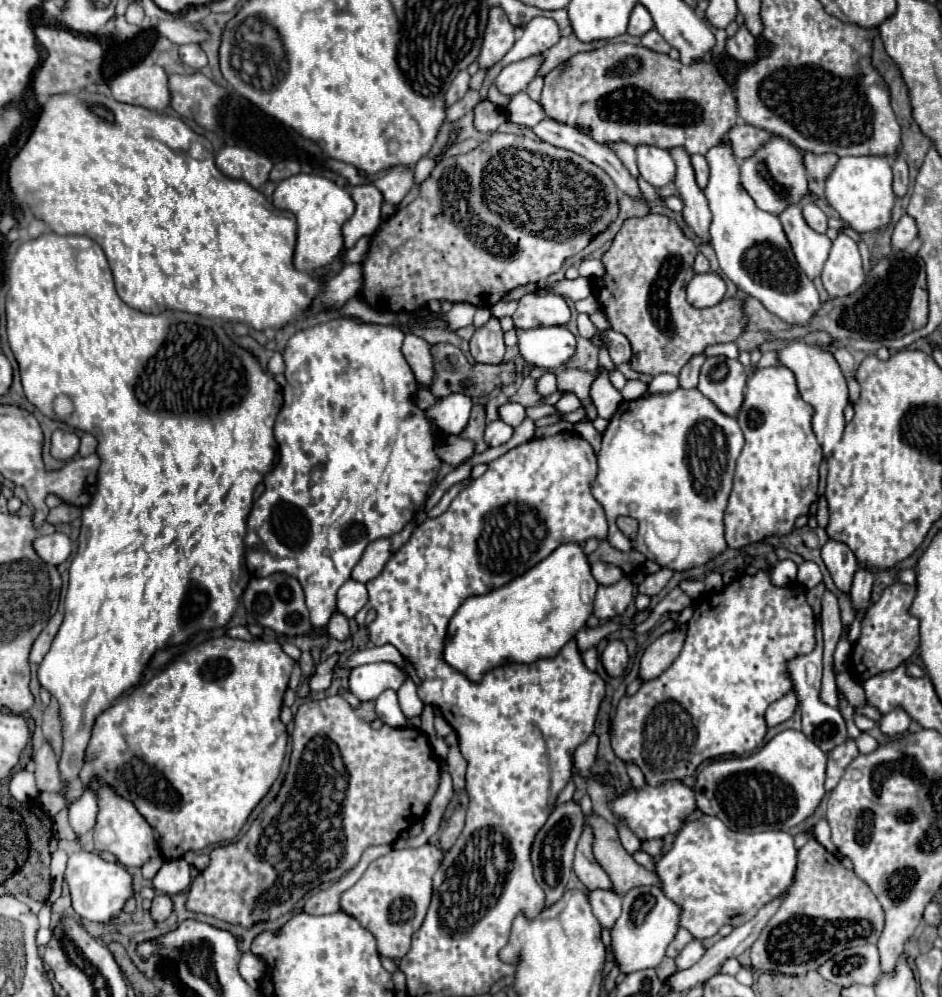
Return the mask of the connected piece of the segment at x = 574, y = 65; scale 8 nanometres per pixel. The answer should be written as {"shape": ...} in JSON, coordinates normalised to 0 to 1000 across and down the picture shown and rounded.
{"shape":[[[644,43],[632,51],[613,53],[579,77],[574,95],[576,109],[591,121],[602,125],[625,125],[632,141],[661,139],[670,145],[697,145],[710,149],[714,145],[727,145],[731,153],[748,155],[763,139],[782,123],[782,103],[778,89],[765,77],[761,67],[751,59],[740,59],[734,65],[725,65],[721,59],[712,59],[706,53],[695,53],[680,45]]]}

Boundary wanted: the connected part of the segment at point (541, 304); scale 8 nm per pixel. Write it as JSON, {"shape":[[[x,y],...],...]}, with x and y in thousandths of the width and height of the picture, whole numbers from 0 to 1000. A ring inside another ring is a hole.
{"shape":[[[562,294],[551,300],[551,308],[545,316],[547,328],[570,328],[570,326],[602,326],[606,312],[596,296],[570,296]]]}

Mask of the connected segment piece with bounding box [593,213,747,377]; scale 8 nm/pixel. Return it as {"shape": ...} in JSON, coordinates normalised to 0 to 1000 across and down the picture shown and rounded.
{"shape":[[[689,214],[678,220],[666,220],[659,232],[653,236],[649,250],[640,256],[644,272],[640,278],[630,280],[630,296],[636,300],[638,310],[644,316],[649,328],[670,342],[670,366],[678,374],[687,374],[693,378],[702,374],[721,376],[736,356],[746,354],[753,346],[780,342],[793,324],[789,306],[782,300],[772,300],[751,310],[736,310],[727,302],[727,286],[736,280],[738,256],[740,246],[731,238],[727,238],[712,220],[695,214]]]}

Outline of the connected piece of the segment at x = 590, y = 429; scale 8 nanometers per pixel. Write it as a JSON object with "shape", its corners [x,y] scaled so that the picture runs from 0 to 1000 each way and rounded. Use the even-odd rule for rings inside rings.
{"shape":[[[617,420],[617,422],[610,426],[610,432],[613,432],[621,442],[627,444],[627,448],[632,450],[632,456],[634,456],[634,452],[636,452],[636,448],[638,448],[638,436],[632,432],[630,424],[623,422],[623,420]]]}

